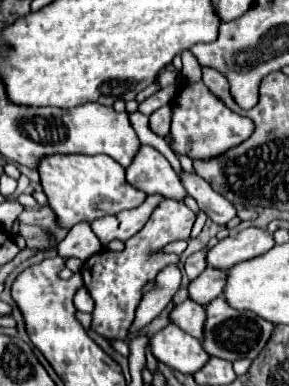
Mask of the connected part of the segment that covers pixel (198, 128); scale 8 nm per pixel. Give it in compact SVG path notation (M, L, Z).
M200 82L180 86L178 94L172 98L172 128L170 128L170 148L176 156L188 156L190 160L212 160L210 156L220 156L242 144L252 132L254 124L246 116L232 112L218 96L208 92L208 86Z

